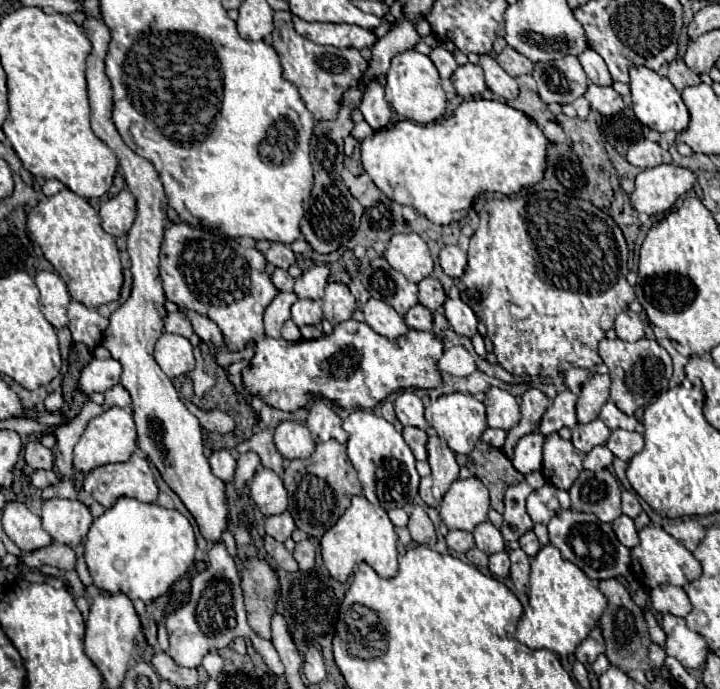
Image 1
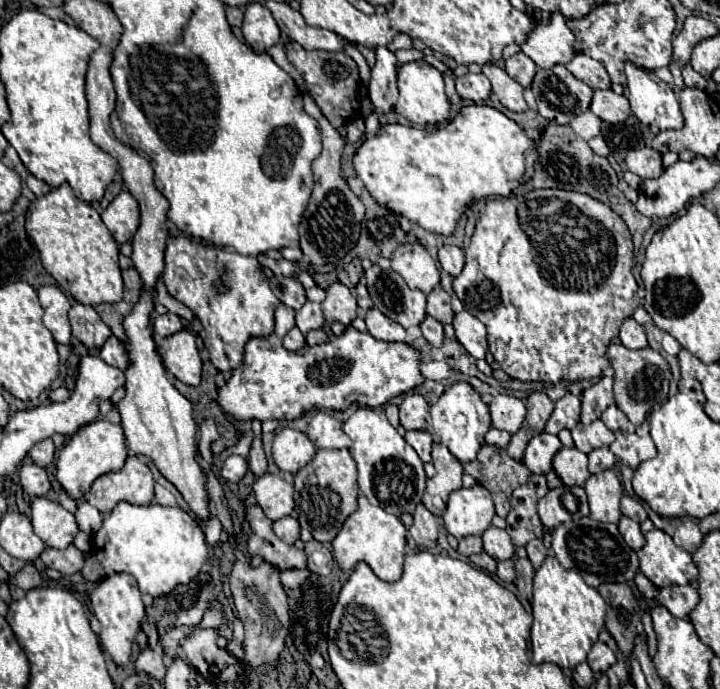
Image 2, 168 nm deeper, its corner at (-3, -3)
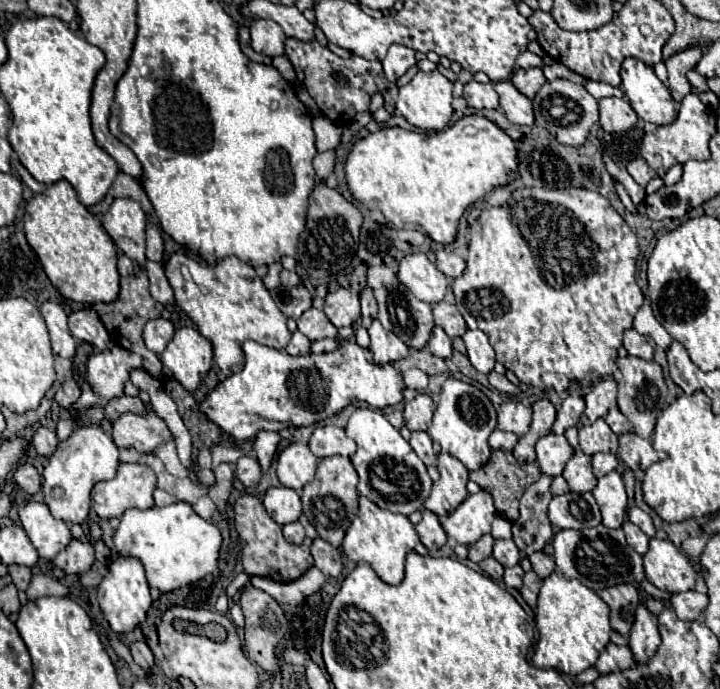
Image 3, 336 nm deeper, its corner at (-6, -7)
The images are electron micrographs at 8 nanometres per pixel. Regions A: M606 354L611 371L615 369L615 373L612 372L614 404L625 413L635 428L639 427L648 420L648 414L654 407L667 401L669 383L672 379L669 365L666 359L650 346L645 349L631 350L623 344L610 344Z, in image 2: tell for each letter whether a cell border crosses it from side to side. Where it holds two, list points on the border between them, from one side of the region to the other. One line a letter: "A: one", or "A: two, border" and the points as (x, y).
A: one

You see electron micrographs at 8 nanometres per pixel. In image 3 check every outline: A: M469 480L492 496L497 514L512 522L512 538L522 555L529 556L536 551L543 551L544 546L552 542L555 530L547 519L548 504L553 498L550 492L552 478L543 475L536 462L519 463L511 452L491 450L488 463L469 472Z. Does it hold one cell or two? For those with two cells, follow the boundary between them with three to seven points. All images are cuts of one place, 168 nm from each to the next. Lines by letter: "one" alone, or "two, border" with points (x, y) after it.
A: two, border (542, 475), (523, 491), (518, 501), (517, 518), (512, 522)

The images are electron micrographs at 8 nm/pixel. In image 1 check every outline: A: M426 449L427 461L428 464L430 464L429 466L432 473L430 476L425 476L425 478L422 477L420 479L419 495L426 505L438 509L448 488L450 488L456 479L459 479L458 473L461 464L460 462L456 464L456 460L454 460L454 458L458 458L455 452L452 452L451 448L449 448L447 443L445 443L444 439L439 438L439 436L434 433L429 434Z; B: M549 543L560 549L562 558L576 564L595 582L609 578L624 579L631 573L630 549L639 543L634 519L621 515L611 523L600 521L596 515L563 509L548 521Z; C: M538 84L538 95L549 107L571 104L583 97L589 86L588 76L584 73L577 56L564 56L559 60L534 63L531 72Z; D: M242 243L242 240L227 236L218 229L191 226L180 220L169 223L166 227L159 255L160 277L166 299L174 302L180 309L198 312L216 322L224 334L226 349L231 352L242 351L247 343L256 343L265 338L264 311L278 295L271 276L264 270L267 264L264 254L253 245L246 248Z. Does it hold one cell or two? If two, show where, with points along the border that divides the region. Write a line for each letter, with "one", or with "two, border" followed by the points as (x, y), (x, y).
A: one
B: two, border (611, 523), (610, 525), (616, 537), (629, 549)
C: one
D: one

